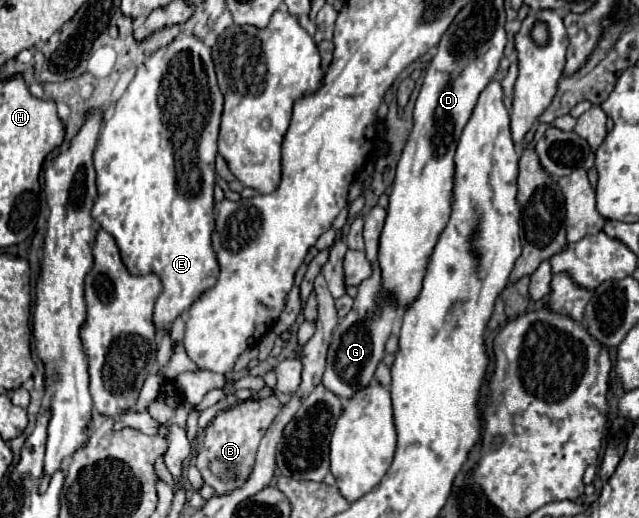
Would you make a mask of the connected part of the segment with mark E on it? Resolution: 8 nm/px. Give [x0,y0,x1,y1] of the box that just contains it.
[93,32,223,330]

